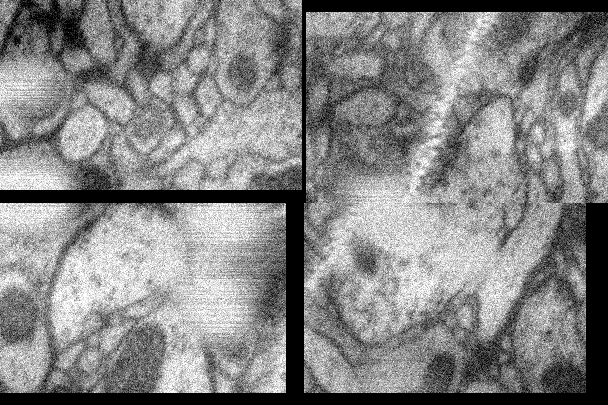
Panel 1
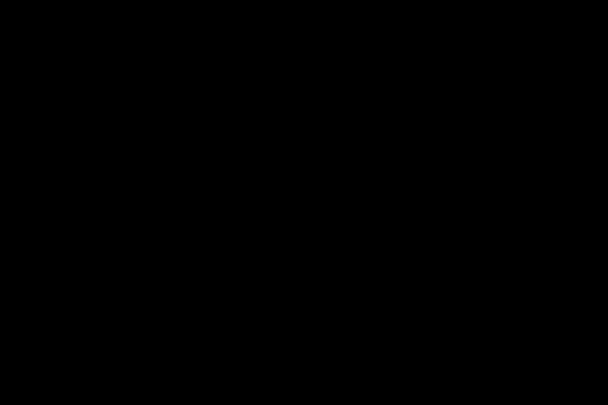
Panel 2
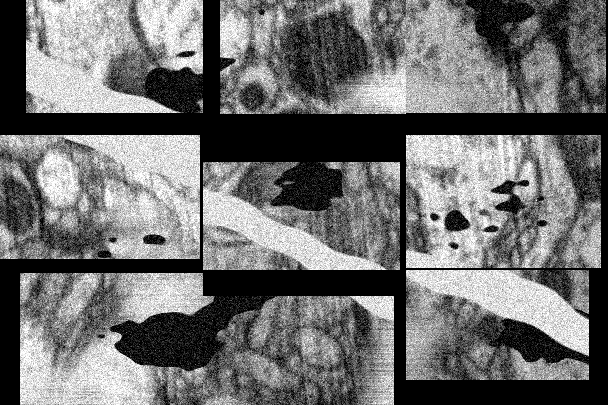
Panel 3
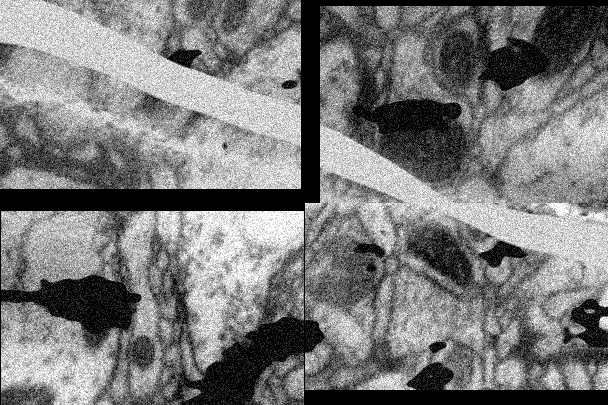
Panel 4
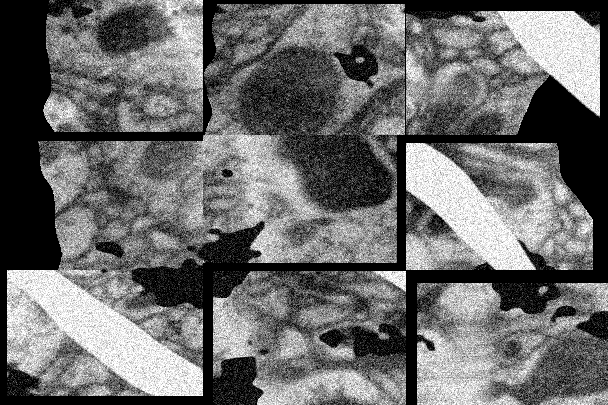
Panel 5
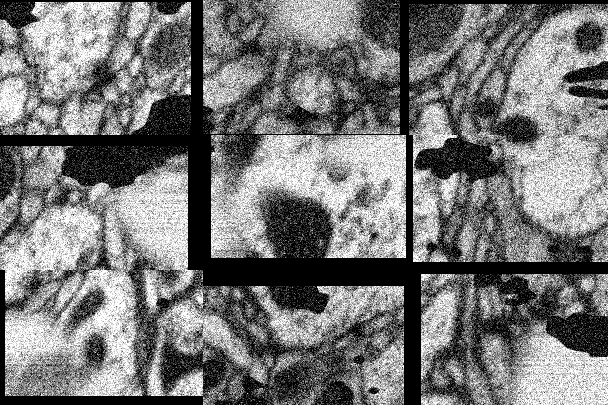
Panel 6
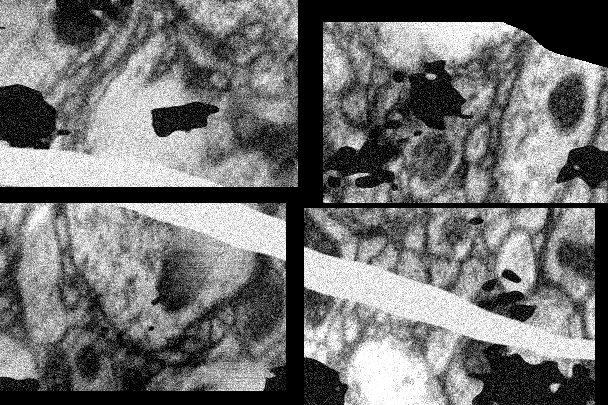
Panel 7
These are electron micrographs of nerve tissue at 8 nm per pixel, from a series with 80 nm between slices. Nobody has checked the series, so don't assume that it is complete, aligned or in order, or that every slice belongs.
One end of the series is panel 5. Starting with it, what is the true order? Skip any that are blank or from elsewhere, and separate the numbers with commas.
5, 6, 7, 1, 3, 4

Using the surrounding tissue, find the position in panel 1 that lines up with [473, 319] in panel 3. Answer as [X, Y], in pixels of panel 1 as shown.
[545, 108]

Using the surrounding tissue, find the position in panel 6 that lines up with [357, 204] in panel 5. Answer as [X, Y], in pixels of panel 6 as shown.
[327, 248]

